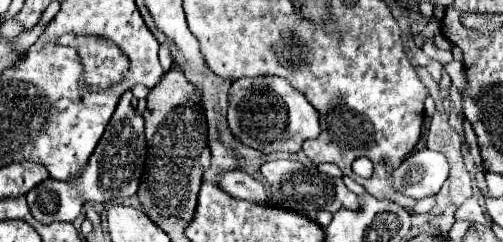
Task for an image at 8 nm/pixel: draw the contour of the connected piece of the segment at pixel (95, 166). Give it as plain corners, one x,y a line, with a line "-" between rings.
124,92
120,98
104,136
100,138
92,158
84,166
82,174
76,178
76,182
58,182
54,178
48,178
46,182
40,182
40,186
32,188
28,192
28,208
32,216
42,224
52,222
74,222
80,212
82,204
86,200
90,202
108,202
108,200
124,200
138,190
142,166
146,156
146,140
144,140
144,118
136,114
132,108
132,92

